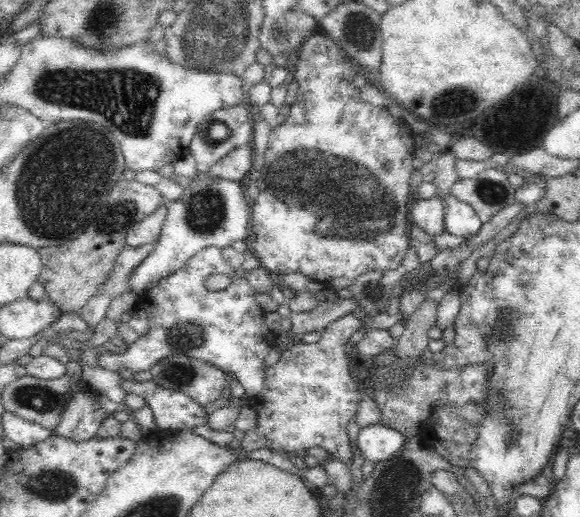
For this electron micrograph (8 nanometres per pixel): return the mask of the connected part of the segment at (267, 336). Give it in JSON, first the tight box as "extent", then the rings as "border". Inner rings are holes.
{"extent":[98,246,274,397],"border":[[[215,246],[201,249],[181,269],[143,292],[147,295],[151,331],[128,344],[125,353],[98,353],[98,365],[117,373],[127,368],[135,374],[149,370],[165,357],[186,355],[214,365],[226,374],[232,373],[249,397],[259,395],[265,381],[265,358],[274,345],[273,332],[265,324],[265,312],[255,300],[257,292],[249,281],[235,276],[236,269],[227,263],[221,249]],[[215,274],[229,276],[233,281],[223,291],[207,290],[204,281]]]}

